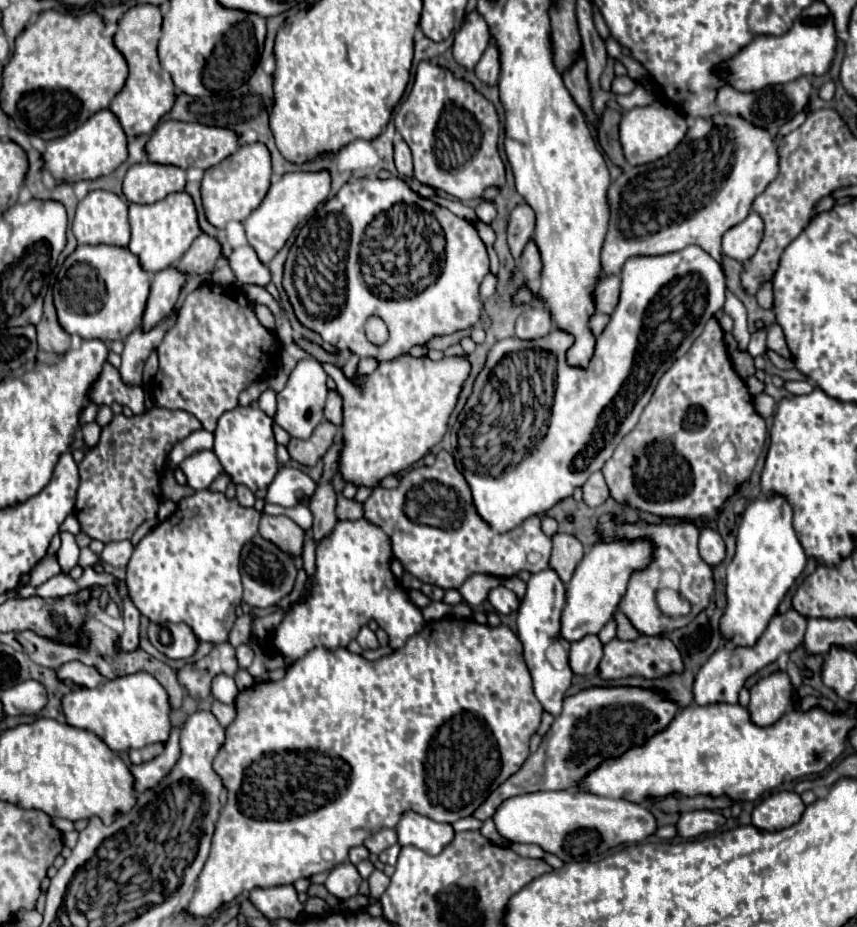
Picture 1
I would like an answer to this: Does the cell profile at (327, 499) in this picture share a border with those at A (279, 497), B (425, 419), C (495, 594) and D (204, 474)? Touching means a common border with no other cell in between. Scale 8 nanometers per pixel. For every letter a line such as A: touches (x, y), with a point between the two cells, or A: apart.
A: touches (314, 490)
B: touches (338, 452)
C: apart
D: apart

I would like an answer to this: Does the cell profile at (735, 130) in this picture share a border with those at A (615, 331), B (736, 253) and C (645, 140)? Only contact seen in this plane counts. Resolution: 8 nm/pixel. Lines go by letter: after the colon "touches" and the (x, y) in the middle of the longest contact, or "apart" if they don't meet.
A: touches (674, 252)
B: touches (730, 228)
C: touches (666, 154)

